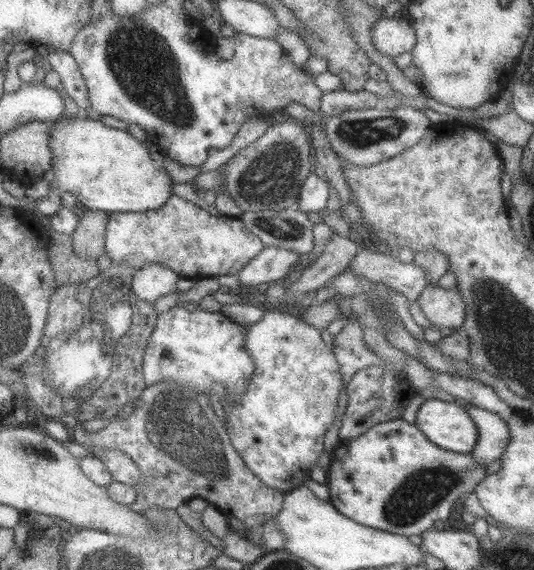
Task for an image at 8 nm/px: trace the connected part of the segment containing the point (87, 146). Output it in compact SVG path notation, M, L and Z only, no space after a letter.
M64 116L55 123L56 125L51 131L52 152L54 152L54 165L50 173L52 178L50 180L51 190L44 199L50 207L34 207L36 216L44 214L52 217L58 213L62 206L62 195L68 193L68 191L89 209L106 211L109 215L118 212L140 213L150 208L158 209L174 197L172 184L175 181L173 181L169 172L154 165L148 147L136 140L136 137L128 130L120 131L120 129L104 125L102 121L84 119L81 116L76 117L76 119L68 119Z

